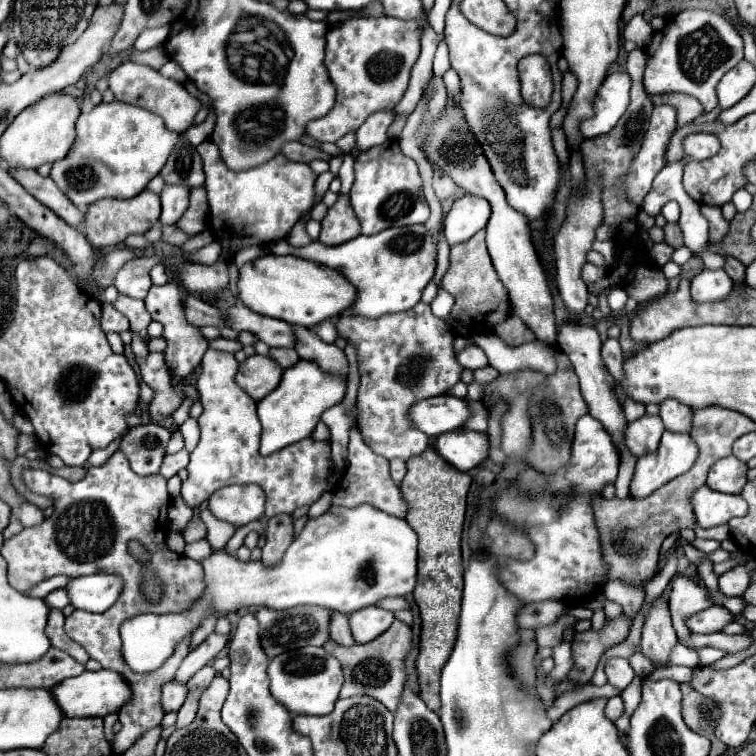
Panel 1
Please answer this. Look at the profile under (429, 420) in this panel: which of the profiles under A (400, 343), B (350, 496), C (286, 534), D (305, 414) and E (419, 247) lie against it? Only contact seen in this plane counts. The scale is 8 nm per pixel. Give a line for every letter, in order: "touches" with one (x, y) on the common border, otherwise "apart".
A: touches (413, 423)
B: apart
C: apart
D: apart
E: apart

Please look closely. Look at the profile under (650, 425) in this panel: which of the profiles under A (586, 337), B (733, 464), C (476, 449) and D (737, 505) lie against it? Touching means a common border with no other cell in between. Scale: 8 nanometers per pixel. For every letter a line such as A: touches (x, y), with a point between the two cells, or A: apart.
A: touches (624, 433)
B: apart
C: apart
D: apart

